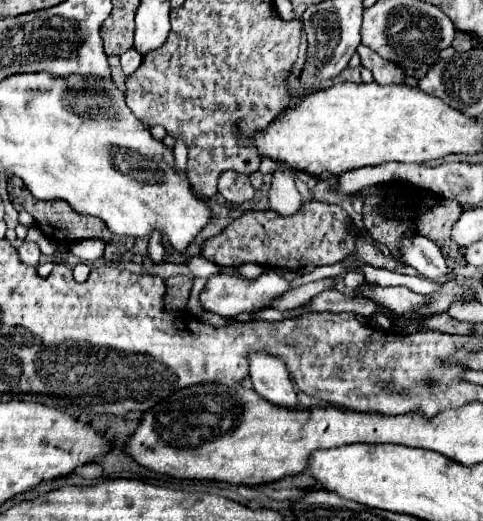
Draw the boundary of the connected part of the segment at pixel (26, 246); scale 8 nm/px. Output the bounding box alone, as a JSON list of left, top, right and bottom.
[18,241,40,267]

